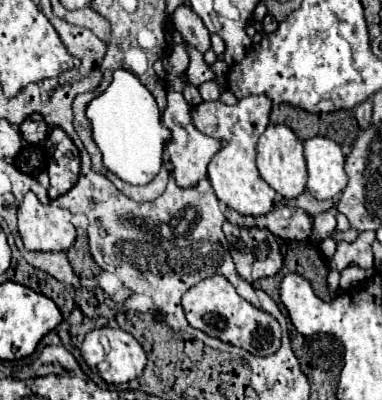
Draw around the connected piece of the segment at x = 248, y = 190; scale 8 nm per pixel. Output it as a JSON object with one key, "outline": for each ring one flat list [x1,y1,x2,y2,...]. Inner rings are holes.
{"outline":[[250,95,232,107,224,105,222,101,204,101,192,107,192,119,196,127,202,133,222,141,222,151,218,151,214,161,208,165,208,177,212,181,214,193,224,205,238,211,240,215,266,215,278,197,278,193,260,177,256,167,256,143,270,123,270,111,272,101,266,95]]}

